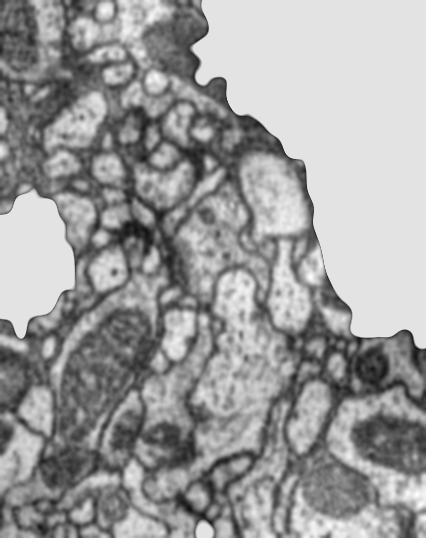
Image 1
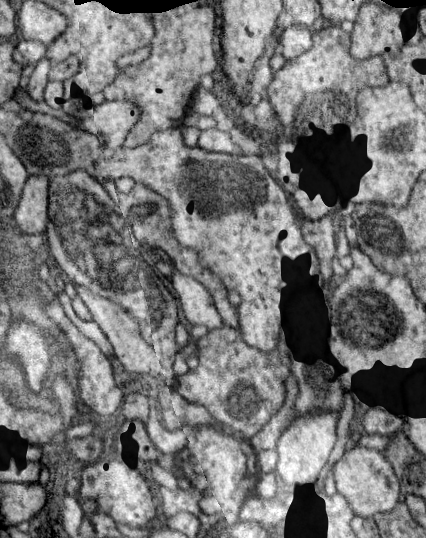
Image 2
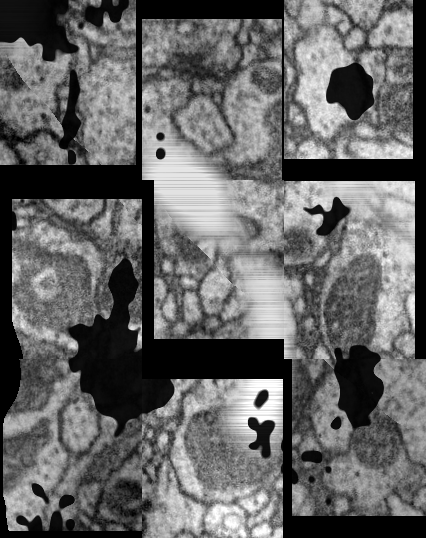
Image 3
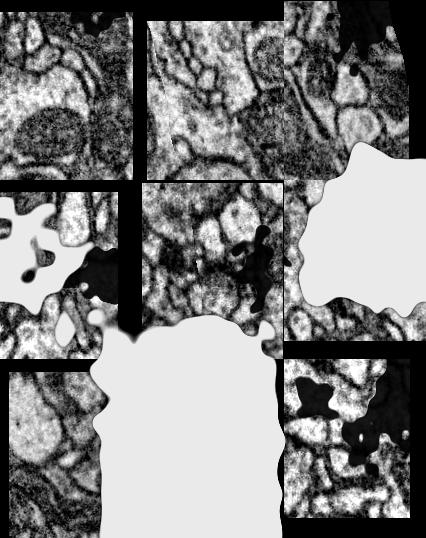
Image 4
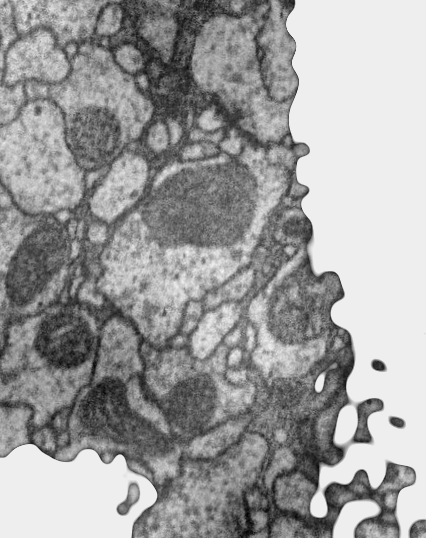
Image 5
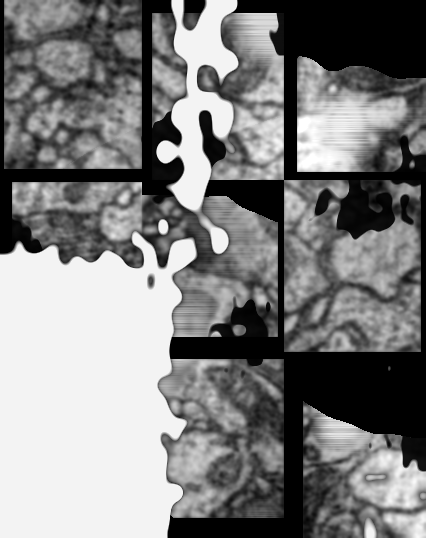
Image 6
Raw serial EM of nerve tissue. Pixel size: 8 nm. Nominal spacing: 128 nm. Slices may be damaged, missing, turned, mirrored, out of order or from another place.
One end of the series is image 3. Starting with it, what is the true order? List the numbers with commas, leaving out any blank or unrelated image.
3, 5, 2, 1, 6, 4

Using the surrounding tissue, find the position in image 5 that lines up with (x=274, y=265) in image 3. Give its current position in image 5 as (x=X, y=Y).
(x=131, y=312)

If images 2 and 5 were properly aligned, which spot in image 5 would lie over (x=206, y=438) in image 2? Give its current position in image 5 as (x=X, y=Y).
(x=219, y=451)

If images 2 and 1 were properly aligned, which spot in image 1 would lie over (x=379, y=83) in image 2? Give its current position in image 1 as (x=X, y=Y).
(x=394, y=512)

